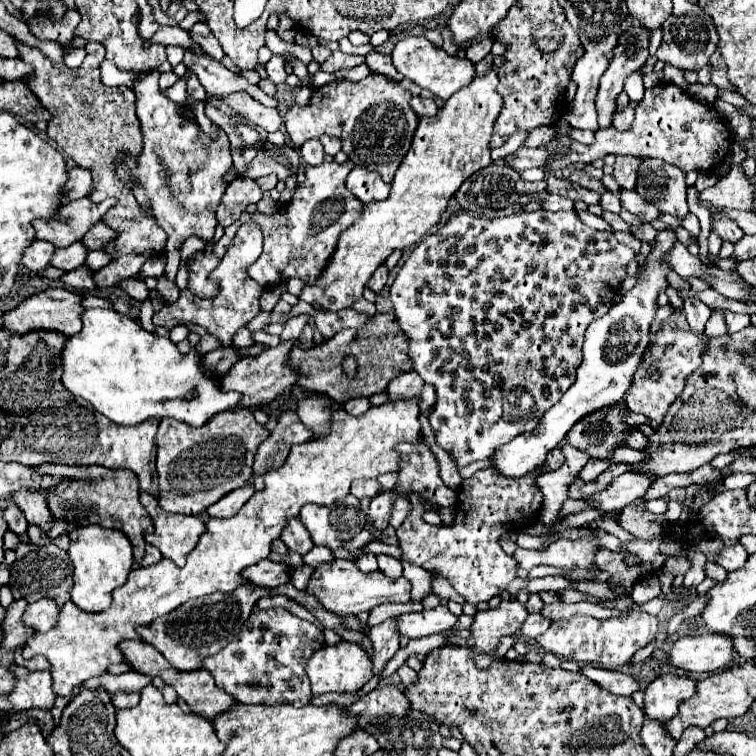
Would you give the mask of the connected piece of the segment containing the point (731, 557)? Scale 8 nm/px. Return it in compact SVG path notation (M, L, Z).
M736 544L736 546L724 546L716 554L716 564L720 564L722 568L726 568L728 572L734 572L740 566L744 566L746 558L748 558L748 554L746 554L746 550L740 544Z

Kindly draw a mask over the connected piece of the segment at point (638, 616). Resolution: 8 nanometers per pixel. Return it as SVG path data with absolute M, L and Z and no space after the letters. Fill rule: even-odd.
M630 610L626 616L606 620L596 620L592 616L572 616L554 620L550 628L536 638L536 642L546 652L552 652L562 660L574 660L580 664L596 662L602 666L624 666L630 662L636 650L654 640L656 626L656 616L642 610Z

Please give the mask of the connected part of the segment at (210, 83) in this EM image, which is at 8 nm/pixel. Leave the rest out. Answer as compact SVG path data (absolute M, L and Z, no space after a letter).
M186 50L184 54L184 64L192 66L192 70L196 70L196 76L200 78L200 82L204 84L204 88L208 90L208 94L232 94L232 92L246 92L248 96L252 96L256 102L260 102L262 106L268 108L276 108L278 102L274 96L264 94L258 86L250 84L246 78L230 72L224 64L220 62L212 62L212 58L208 56L198 56Z

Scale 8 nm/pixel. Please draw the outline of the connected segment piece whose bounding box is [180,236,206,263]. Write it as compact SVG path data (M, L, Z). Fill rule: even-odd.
M196 236L189 237L183 244L180 252L180 262L184 263L192 254L202 251L206 247L206 242Z

